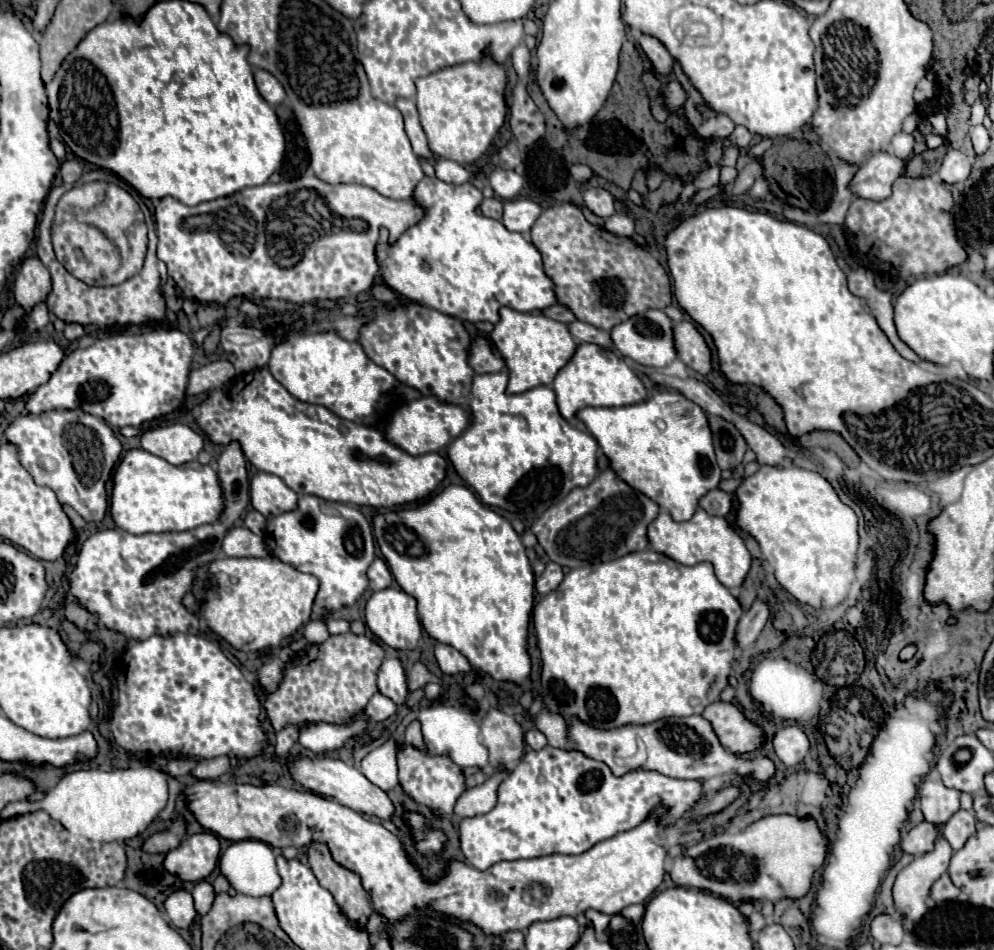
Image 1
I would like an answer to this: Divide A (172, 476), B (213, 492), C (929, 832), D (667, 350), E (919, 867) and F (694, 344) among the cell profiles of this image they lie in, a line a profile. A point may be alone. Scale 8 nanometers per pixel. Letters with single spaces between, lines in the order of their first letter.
A B
C
D
E
F

